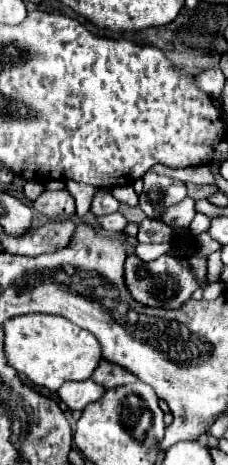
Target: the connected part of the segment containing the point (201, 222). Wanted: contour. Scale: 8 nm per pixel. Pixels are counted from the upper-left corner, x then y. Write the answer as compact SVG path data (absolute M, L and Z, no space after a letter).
M197 214L197 216L193 218L191 226L189 226L191 234L193 234L193 236L199 236L201 232L205 232L205 230L207 230L207 222L209 222L209 218L207 218L205 214Z

